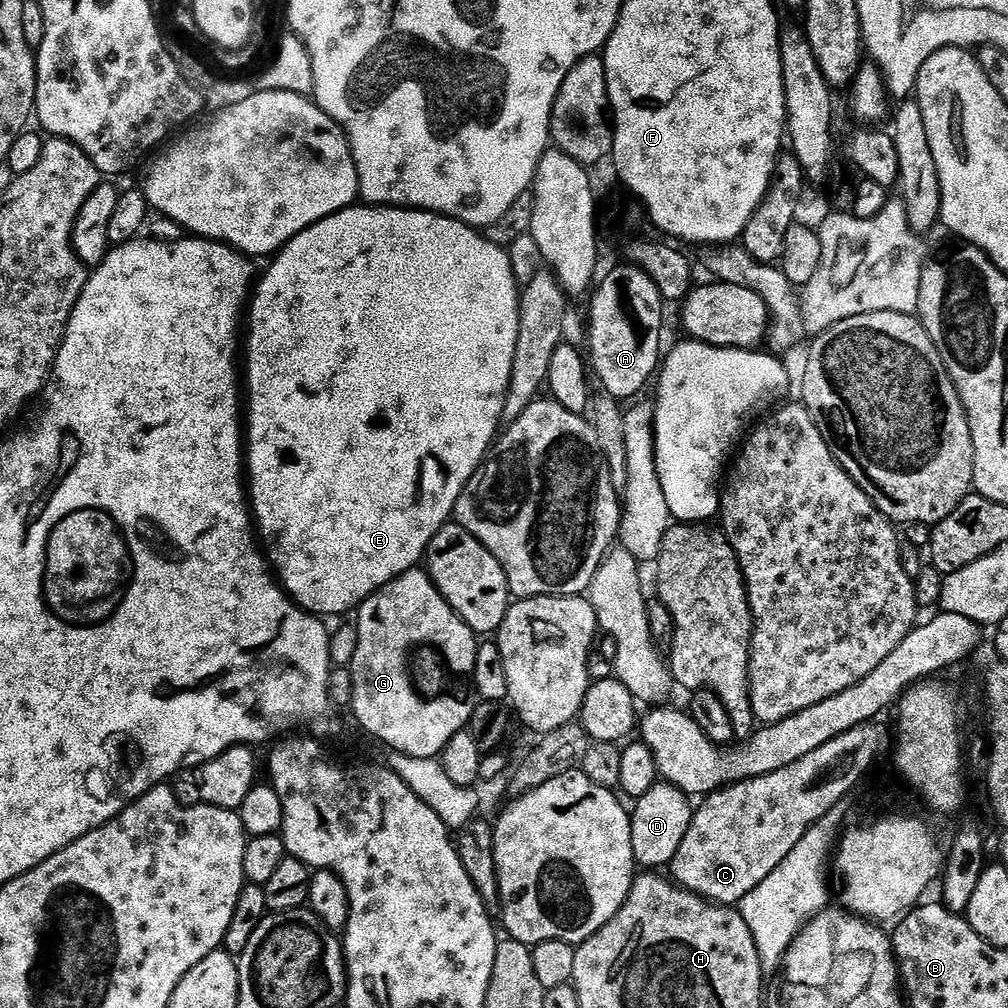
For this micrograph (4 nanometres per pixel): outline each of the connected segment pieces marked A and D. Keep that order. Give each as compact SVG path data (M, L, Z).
M623 266L624 268L616 268L604 281L597 283L595 285L594 291L591 293L592 296L592 305L588 308L588 352L586 348L586 360L590 365L590 372L597 376L600 379L600 384L605 388L607 395L611 397L613 401L623 402L622 400L631 401L633 398L639 397L644 387L648 384L648 379L655 377L658 372L658 365L662 360L662 351L660 352L660 304L662 305L662 297L660 291L656 288L656 283L650 277L645 275L637 267L633 266Z
M657 782L645 796L635 801L636 809L630 812L632 817L632 859L644 870L660 870L660 867L671 865L682 838L692 821L694 811L689 797L680 789L667 782Z

